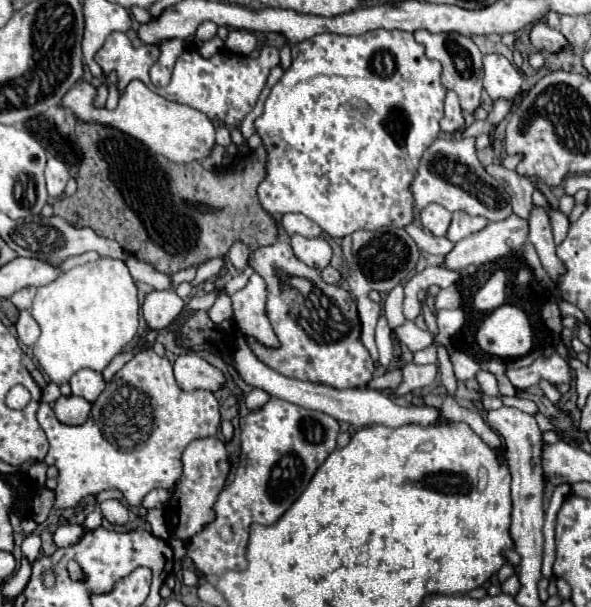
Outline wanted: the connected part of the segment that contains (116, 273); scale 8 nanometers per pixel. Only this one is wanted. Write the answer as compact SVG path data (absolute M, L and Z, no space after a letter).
M100 256L94 262L86 262L82 266L74 266L62 272L54 282L40 286L32 304L32 316L40 324L40 338L34 344L34 356L50 376L52 382L62 384L68 382L70 376L82 368L90 368L102 372L110 360L122 352L126 344L130 344L138 330L138 288L136 282L124 264L124 260Z

